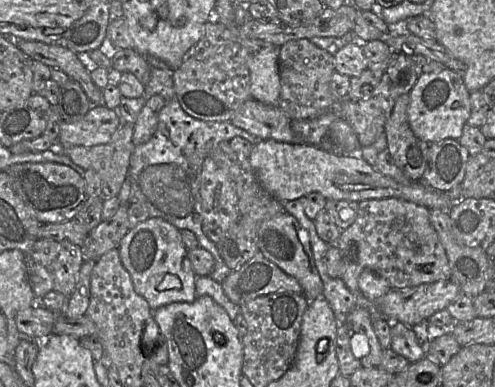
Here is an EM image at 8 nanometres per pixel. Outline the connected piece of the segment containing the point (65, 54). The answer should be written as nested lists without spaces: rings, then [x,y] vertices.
[[[18,40],[17,47],[33,61],[37,60],[50,68],[66,73],[78,82],[87,95],[92,107],[105,105],[102,89],[93,82],[87,61],[62,44],[46,44],[39,41]]]

